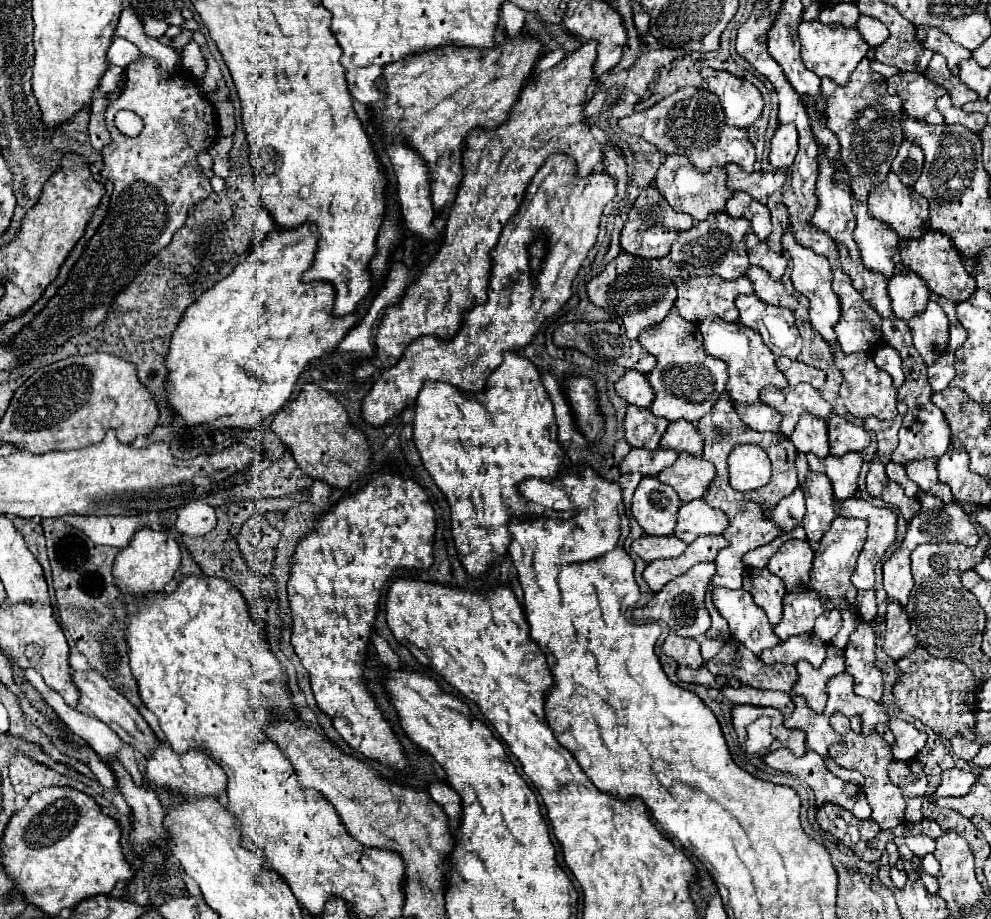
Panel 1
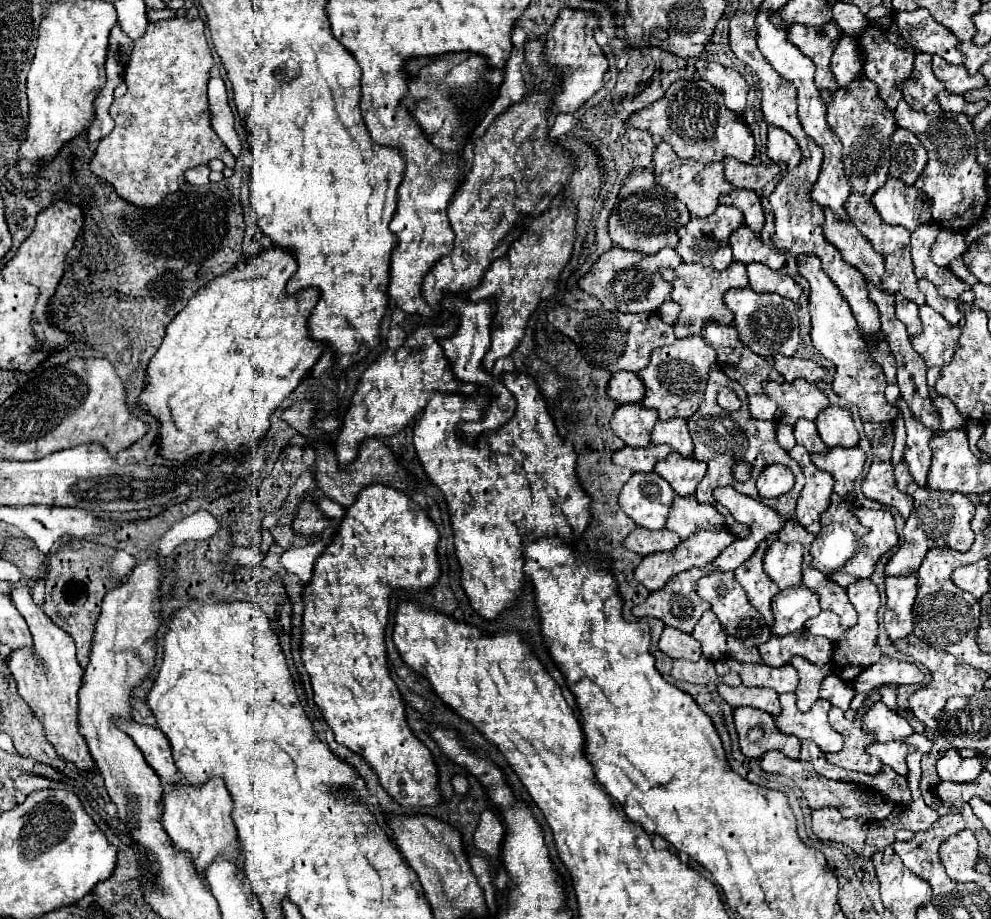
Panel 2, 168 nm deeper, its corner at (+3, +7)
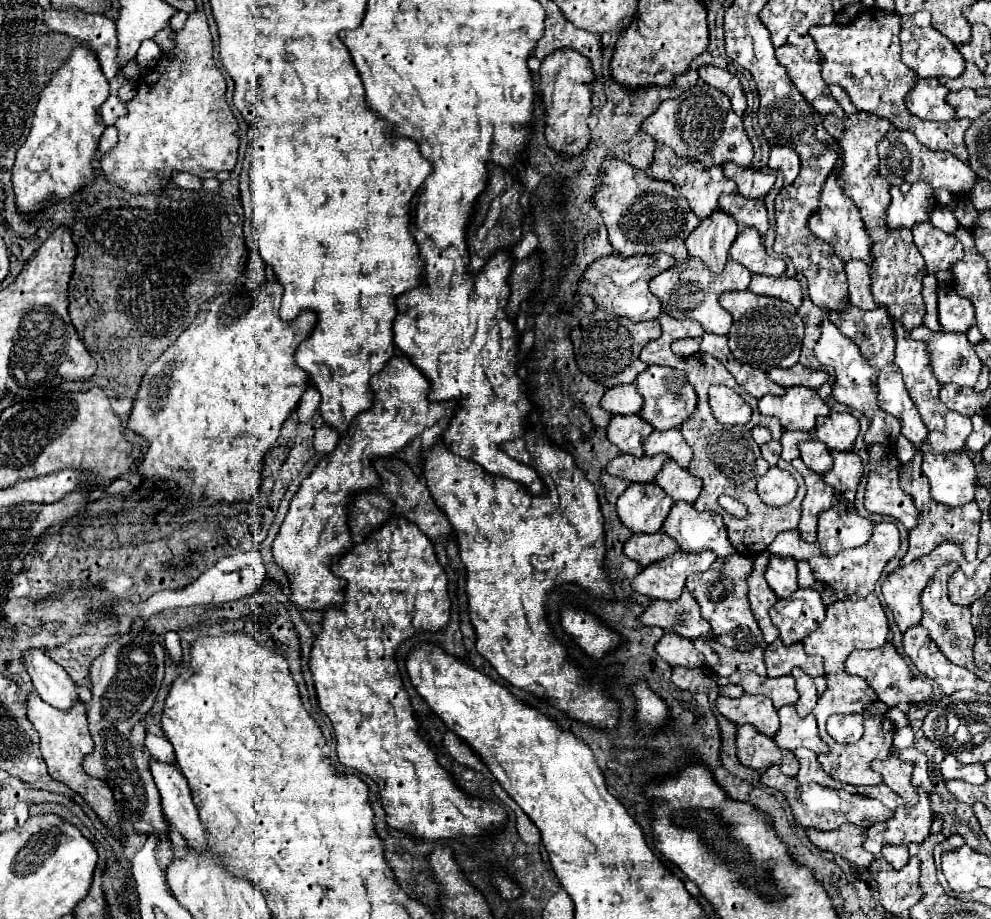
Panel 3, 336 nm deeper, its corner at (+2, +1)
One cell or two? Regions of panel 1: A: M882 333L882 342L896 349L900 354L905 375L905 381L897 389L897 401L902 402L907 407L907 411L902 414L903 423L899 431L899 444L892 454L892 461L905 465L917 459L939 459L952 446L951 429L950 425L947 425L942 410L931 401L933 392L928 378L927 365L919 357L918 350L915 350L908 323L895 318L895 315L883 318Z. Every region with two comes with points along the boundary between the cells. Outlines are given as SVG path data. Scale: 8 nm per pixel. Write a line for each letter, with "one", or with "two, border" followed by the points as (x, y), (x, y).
A: one

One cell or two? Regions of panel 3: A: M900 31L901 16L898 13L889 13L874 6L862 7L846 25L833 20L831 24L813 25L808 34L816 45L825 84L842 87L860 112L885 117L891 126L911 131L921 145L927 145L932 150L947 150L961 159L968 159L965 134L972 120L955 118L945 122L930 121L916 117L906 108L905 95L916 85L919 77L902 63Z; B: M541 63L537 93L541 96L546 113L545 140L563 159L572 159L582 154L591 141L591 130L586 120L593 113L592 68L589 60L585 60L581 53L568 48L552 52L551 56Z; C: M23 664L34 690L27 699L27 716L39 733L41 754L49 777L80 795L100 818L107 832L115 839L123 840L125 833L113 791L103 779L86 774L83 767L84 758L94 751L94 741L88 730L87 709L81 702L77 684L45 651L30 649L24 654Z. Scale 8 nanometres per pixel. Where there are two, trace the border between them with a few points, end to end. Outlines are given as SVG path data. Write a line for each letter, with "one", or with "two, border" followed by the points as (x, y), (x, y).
A: one
B: one
C: two, border (33, 691), (53, 707), (65, 711), (71, 709), (77, 701), (80, 702)

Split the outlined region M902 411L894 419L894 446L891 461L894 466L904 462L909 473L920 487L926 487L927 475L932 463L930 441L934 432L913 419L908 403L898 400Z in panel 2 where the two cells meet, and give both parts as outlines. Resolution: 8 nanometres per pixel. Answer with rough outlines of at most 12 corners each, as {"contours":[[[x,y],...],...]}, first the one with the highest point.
{"contours":[[[898,400],[906,428],[903,460],[920,487],[926,487],[934,432],[913,419]],[[903,412],[894,419],[894,466],[904,462],[906,428]]]}

